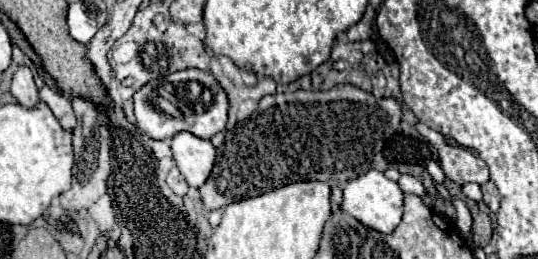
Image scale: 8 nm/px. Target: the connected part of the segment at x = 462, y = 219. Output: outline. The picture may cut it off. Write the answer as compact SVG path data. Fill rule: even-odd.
M453 199L453 205L457 209L457 221L455 221L455 227L459 229L459 233L469 241L471 239L471 227L473 227L473 219L471 219L471 213L467 209L467 205L459 199Z

